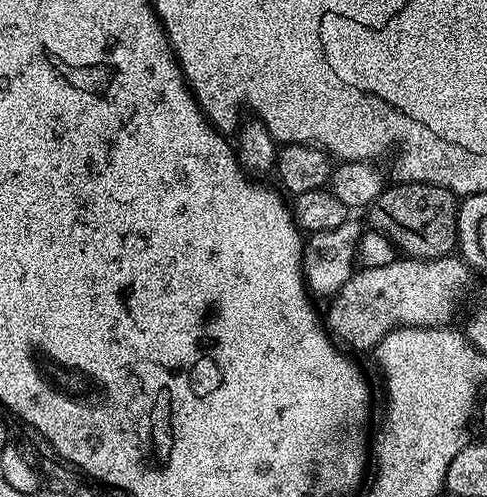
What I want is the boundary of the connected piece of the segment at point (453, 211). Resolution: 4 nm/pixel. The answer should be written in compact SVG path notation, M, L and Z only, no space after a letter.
M432 183L387 184L380 196L368 206L369 228L383 233L399 251L399 254L416 259L448 257L458 244L458 207L455 193Z

